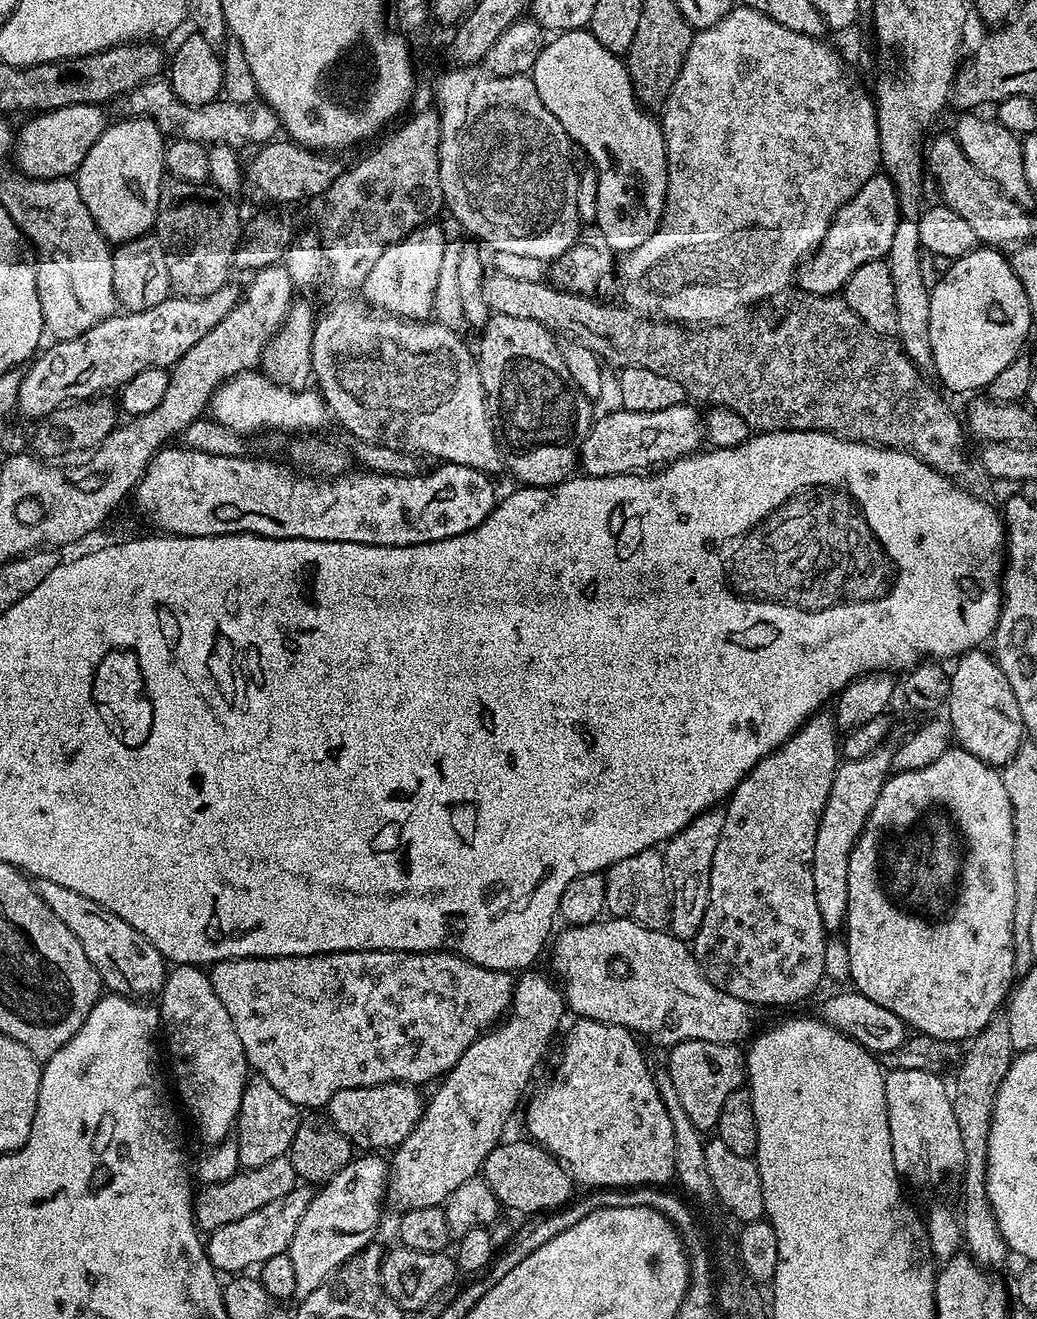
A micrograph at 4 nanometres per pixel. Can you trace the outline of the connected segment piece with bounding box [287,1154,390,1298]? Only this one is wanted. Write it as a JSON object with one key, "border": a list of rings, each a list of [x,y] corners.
{"border":[[[360,1154],[353,1158],[313,1195],[306,1214],[302,1214],[287,1251],[294,1264],[297,1297],[303,1298],[324,1288],[327,1280],[331,1276],[333,1279],[350,1257],[377,1239],[376,1227],[380,1224],[380,1207],[386,1204],[390,1168],[376,1156],[379,1155]]]}

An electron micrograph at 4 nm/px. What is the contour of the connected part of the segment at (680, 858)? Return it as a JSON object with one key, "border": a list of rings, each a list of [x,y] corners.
{"border":[[[707,808],[663,845],[670,889],[670,931],[677,940],[691,942],[698,934],[698,926],[702,926],[702,918],[706,918],[706,906],[710,902],[710,866],[714,866],[714,850],[718,850],[723,825],[724,808]]]}

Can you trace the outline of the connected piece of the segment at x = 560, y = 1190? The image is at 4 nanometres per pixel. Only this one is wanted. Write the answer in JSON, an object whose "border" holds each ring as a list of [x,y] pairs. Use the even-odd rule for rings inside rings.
{"border":[[[506,1140],[498,1144],[484,1163],[484,1180],[505,1209],[537,1215],[565,1207],[576,1190],[571,1173],[535,1141],[524,1140]]]}

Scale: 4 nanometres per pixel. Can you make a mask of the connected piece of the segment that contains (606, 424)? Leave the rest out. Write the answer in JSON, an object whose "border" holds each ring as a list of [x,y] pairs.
{"border":[[[690,404],[667,407],[654,412],[626,411],[615,409],[593,423],[591,430],[581,441],[578,462],[581,469],[590,476],[629,475],[662,468],[691,455],[702,440],[702,420]]]}

